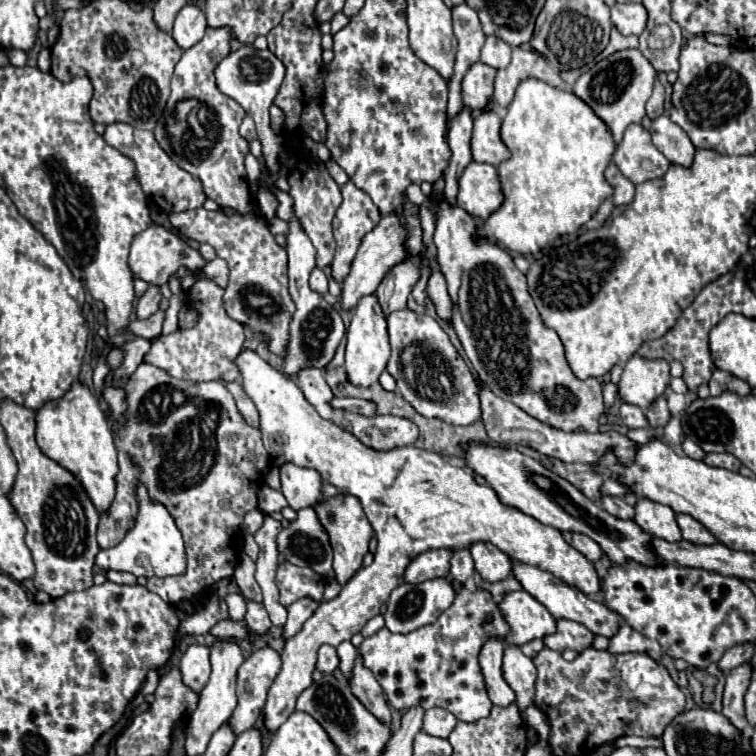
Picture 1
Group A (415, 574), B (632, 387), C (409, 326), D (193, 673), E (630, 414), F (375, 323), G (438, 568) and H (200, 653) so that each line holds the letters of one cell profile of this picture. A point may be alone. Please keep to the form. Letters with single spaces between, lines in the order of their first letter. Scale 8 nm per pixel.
A G
B
C
D H
E
F

